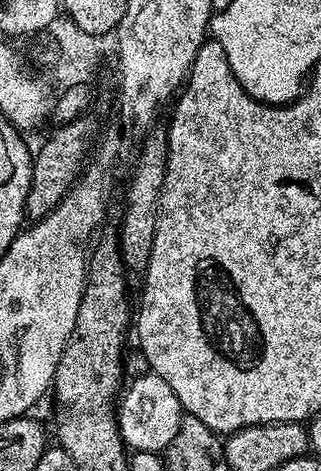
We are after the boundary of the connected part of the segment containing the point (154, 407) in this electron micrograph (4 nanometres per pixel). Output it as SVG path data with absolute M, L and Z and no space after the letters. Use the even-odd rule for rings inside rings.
M154 372L133 377L130 384L132 386L129 389L127 386L123 390L118 401L118 424L125 446L132 451L150 451L151 453L167 450L174 435L178 435L178 427L186 416L178 403L178 395L170 391L170 383L166 383L166 379L162 379Z

